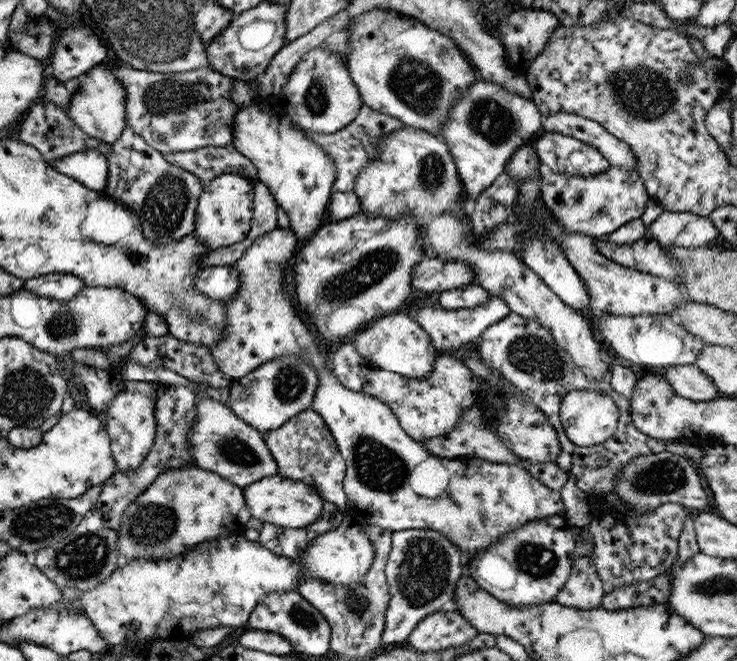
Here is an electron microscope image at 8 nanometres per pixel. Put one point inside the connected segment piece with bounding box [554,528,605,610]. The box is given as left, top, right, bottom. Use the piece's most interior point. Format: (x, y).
(583, 589)

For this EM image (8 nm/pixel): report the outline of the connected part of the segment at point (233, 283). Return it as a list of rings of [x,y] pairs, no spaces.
[[[233,265],[203,268],[195,275],[193,286],[207,298],[224,301],[237,291],[237,270]]]

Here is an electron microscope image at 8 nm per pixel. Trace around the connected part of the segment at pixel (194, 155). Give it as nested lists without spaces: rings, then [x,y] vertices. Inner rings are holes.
[[[232,143],[225,146],[204,146],[185,152],[161,153],[162,157],[169,163],[194,174],[201,185],[206,185],[213,177],[219,176],[223,173],[236,174],[243,179],[247,179],[250,183],[257,183],[257,171],[253,163],[245,158],[240,152],[233,148]]]

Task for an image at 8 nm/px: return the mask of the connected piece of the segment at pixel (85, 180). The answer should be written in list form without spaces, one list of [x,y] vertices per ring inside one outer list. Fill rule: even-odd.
[[[80,150],[52,161],[51,166],[61,174],[76,180],[89,190],[103,191],[107,182],[106,157],[98,150]]]

